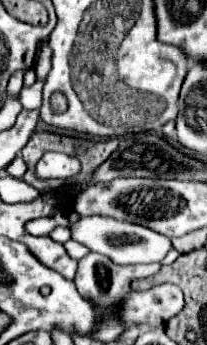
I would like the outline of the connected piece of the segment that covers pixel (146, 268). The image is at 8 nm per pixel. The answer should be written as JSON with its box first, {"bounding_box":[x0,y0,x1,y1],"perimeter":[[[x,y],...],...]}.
{"bounding_box":[75,252,161,312],"perimeter":[[[89,252],[83,260],[79,260],[79,268],[77,268],[77,276],[75,276],[75,284],[77,290],[87,296],[91,302],[95,302],[99,308],[103,308],[105,312],[117,310],[119,300],[123,300],[129,292],[129,282],[135,278],[145,278],[145,276],[153,276],[157,270],[161,268],[161,264],[133,264],[133,266],[119,266],[113,264],[107,256],[97,254],[97,252]]]}

